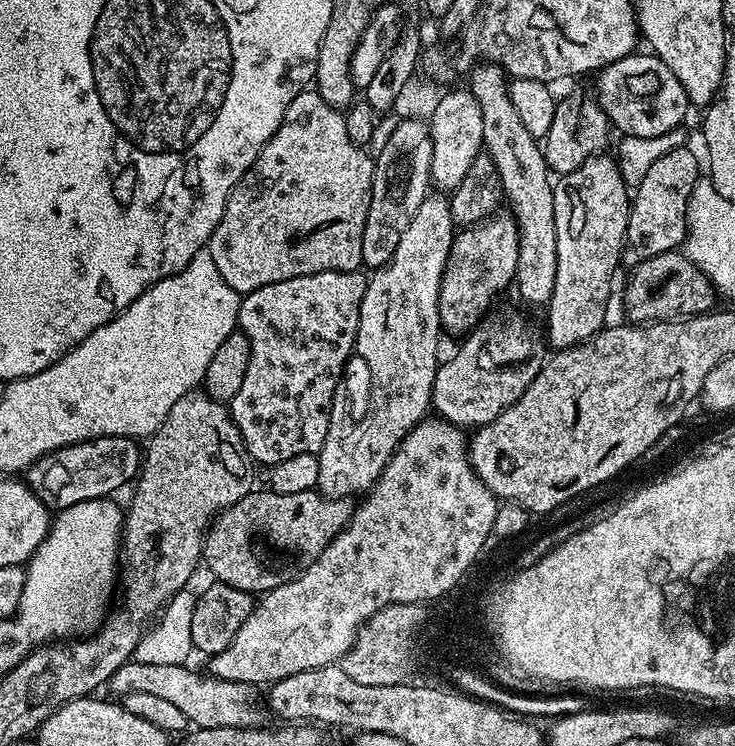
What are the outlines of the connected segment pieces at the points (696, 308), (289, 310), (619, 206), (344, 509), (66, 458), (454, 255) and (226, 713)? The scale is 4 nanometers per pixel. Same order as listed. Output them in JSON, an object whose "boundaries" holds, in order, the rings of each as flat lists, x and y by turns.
{"boundaries":[[[673,250,639,261,624,288,624,312,631,323,639,326,653,322,667,322,690,316,703,316,713,311,718,293,711,282,694,266,683,251]],[[363,271,355,272,319,272,306,274,298,278,290,278,282,282,270,282,270,286,262,286,258,290,247,293,240,302,239,331,246,334,250,342,250,366,246,366,246,378,242,378,242,386,238,394,230,401,232,420,242,434,242,442,257,465,271,466,278,462,286,462,286,458,295,458,297,454,319,454,326,442,326,430,330,426,330,410,336,388,340,385,344,375,344,368,348,364,348,357,353,355,358,334,358,318,362,298,366,294,368,276]],[[608,154,591,156,570,174,555,181,554,226,558,230,558,274,554,278,554,290,548,312,546,340,553,349,572,348,596,335,605,327,608,316,608,299,612,296,612,275,620,264,620,251,625,251,630,211,630,188,624,183,617,161]],[[253,490,234,506,221,512,204,534,203,563,215,579,243,592,263,594,298,578,326,550,326,546,352,521,354,504,348,498,329,498,319,490,302,494,282,494]],[[103,436,54,450,35,460,26,470,26,483,50,510,78,502,111,497,124,483,135,481,142,467,142,448,130,436]],[[500,210,483,224,465,227,452,238,450,254,440,279,440,326,445,333,467,333,481,321,492,298,516,279,520,231,515,216]],[[134,659,123,664,118,670,114,670,114,674,108,679,107,691,112,691,111,695,116,698,123,698,126,694,154,694,158,698,166,698,166,702,170,702,173,706,178,706,178,710,182,710,182,714,186,714,189,725,198,728,213,728,214,726,234,726,235,728,251,728,259,725,260,712,252,703,256,700,257,689,250,684,242,682,226,682,218,680,211,674,199,676,196,672,191,672,190,667,183,664,180,665,144,665]]]}

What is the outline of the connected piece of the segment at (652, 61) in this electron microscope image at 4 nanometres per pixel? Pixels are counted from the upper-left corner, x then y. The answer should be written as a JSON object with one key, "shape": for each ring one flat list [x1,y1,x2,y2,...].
{"shape":[[633,54,601,68,596,80,595,99,600,101,609,125,620,134,638,138,654,138,684,124,684,115,690,111,686,90,674,78,674,70,651,54]]}

